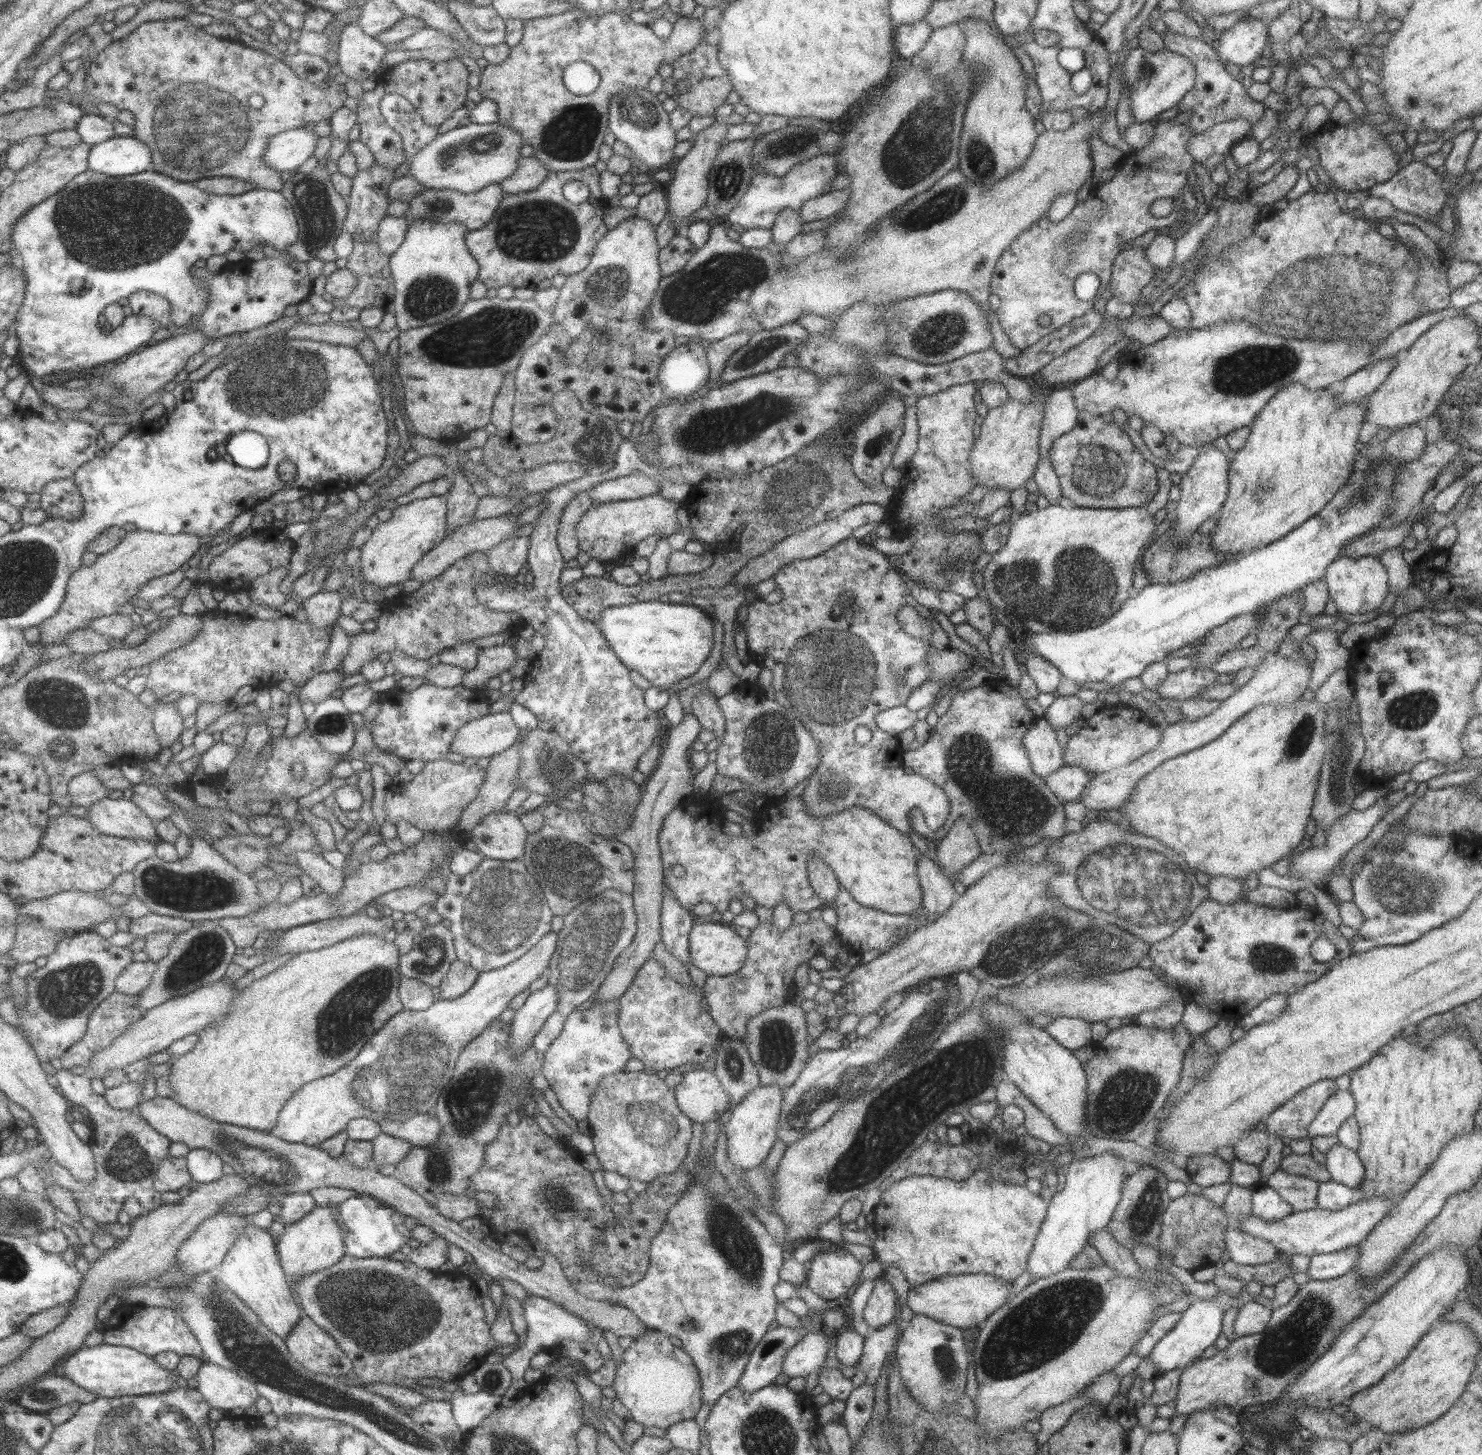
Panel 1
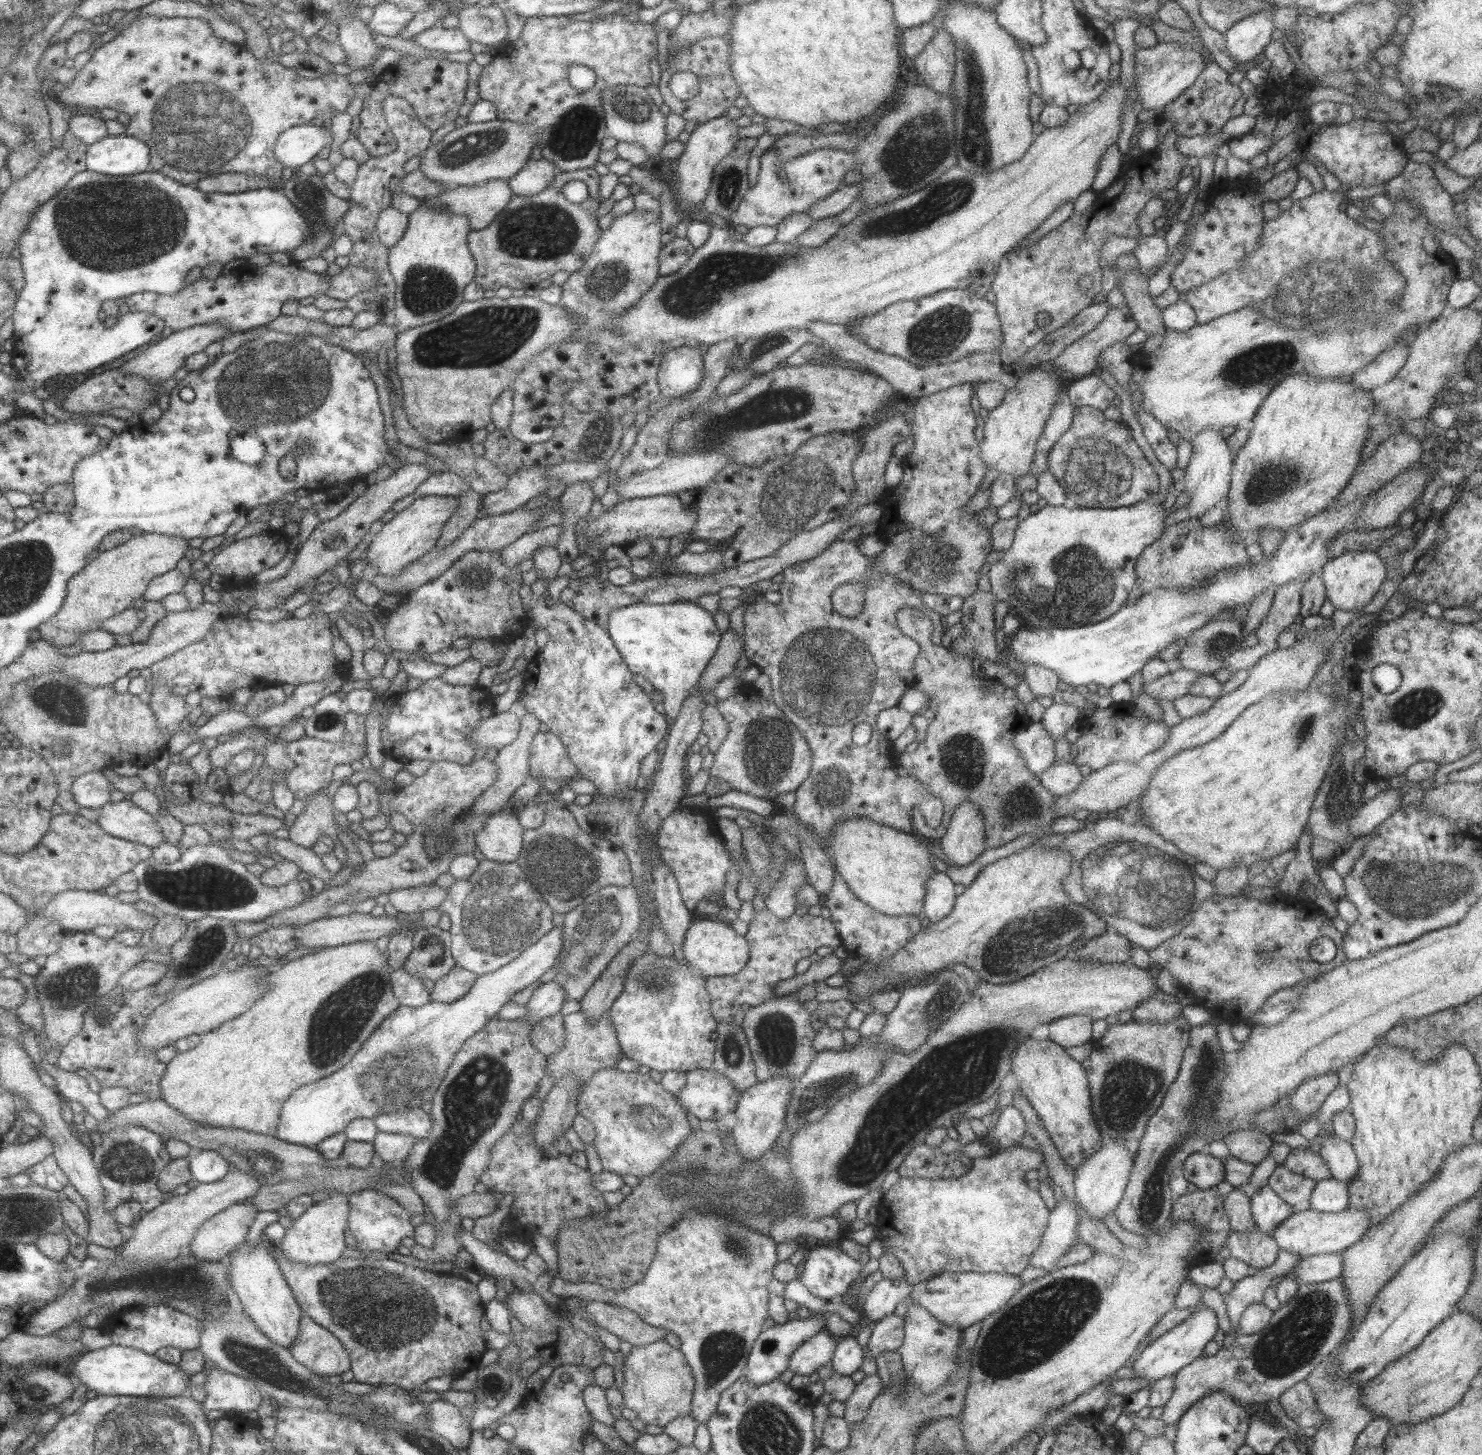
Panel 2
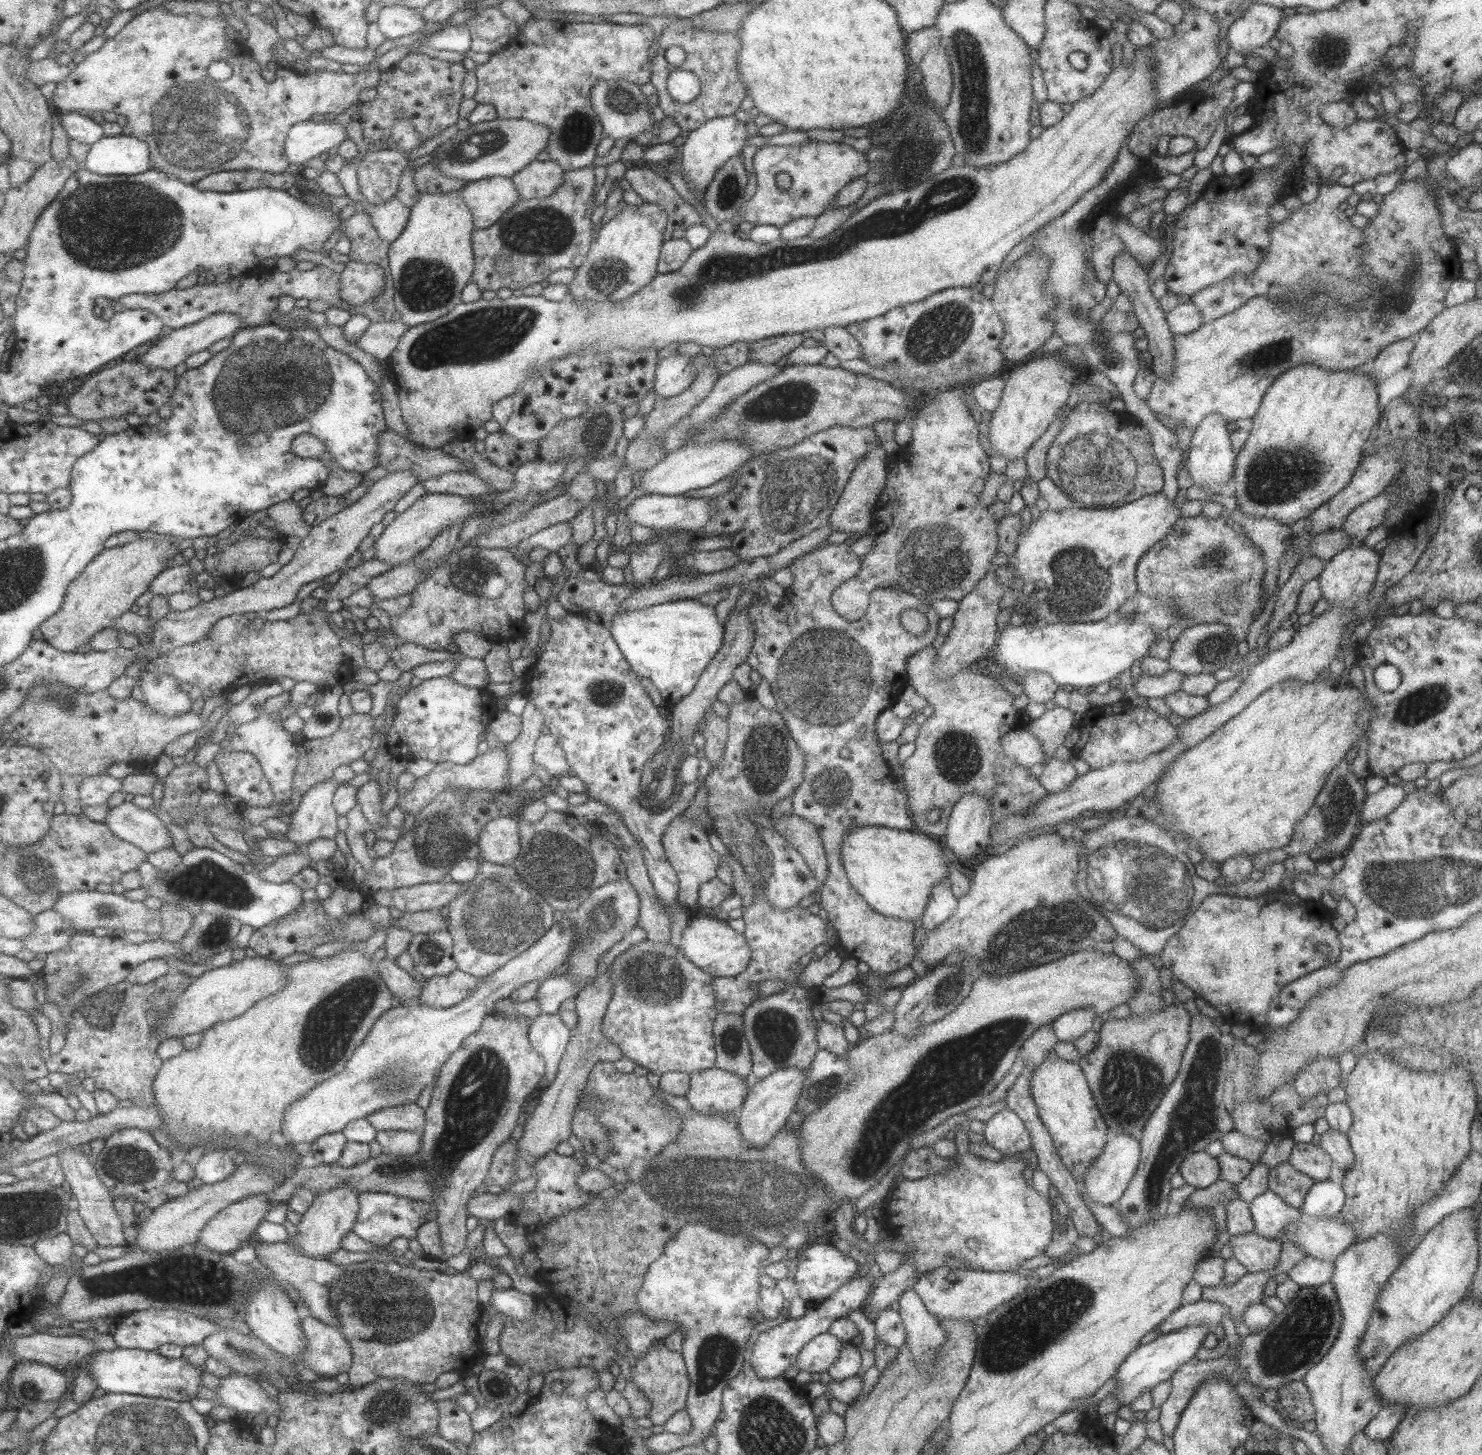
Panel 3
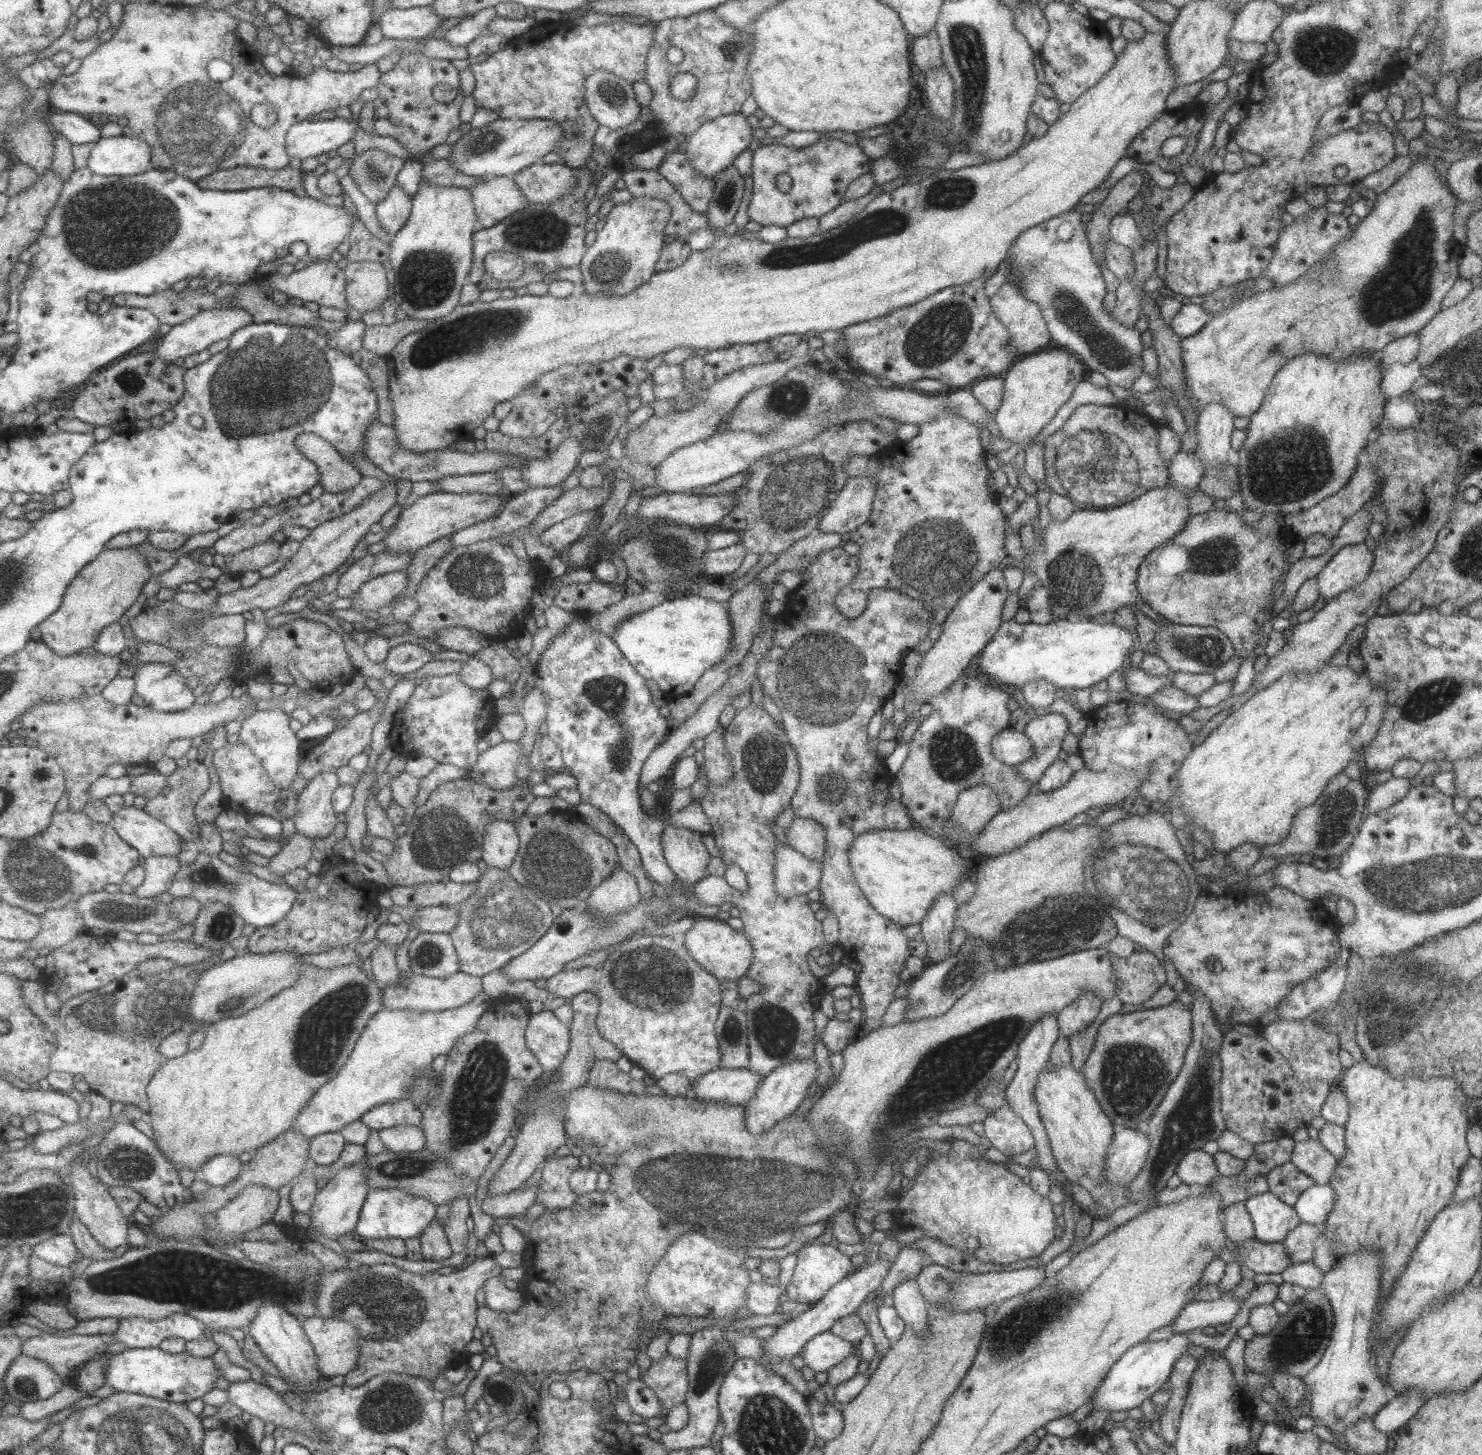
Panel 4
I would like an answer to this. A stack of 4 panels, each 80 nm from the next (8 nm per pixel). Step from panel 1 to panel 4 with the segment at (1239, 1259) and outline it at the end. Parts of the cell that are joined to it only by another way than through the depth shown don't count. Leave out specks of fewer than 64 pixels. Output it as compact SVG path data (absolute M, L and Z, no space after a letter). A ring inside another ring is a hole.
M1253 1238L1235 1247L1243 1266L1255 1274L1277 1274L1290 1264L1281 1243L1263 1243Z

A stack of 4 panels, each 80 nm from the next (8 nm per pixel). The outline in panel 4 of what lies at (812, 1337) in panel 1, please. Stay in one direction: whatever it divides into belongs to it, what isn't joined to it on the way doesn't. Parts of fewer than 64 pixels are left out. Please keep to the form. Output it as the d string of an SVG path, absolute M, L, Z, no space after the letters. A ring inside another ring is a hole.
M825 1331L809 1339L802 1349L804 1365L814 1372L828 1371L832 1366L858 1353L858 1346Z

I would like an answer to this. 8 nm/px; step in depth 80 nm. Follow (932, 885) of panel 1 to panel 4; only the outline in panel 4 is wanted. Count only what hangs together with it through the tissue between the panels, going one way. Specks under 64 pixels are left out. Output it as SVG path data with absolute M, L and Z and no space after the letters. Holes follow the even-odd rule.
M940 894L919 923L920 935L926 944L924 966L943 961L949 952L949 937L954 928L955 911L959 906L950 894Z

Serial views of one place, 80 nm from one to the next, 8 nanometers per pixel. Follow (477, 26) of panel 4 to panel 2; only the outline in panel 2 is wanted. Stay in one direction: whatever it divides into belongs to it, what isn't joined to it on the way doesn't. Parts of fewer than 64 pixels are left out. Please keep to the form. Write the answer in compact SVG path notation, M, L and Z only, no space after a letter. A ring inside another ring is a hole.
M433 26L420 32L413 41L426 51L439 53L462 53L463 50L468 50L470 44L470 40L457 27L444 29L441 26Z

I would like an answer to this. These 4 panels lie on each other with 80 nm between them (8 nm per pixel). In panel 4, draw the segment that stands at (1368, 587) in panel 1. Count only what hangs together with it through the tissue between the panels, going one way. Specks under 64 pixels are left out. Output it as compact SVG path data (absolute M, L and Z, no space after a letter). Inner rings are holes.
M1364 543L1341 547L1316 574L1318 593L1329 600L1359 584L1369 574L1373 557Z

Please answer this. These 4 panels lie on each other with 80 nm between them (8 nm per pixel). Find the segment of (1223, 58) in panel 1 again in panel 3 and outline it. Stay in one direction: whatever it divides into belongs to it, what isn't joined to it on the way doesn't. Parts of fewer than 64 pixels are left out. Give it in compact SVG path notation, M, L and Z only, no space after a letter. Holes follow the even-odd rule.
M1253 3L1235 19L1226 32L1226 40L1242 56L1258 46L1265 46L1279 26L1280 10L1267 4Z

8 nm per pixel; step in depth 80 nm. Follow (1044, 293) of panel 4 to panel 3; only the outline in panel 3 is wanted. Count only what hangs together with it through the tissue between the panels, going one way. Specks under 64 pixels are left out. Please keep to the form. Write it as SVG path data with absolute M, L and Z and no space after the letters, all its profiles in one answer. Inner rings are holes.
M1124 140L1108 173L1091 190L1082 194L1079 200L1076 200L1066 212L1063 212L1062 216L1051 220L1045 228L1040 227L1035 232L1033 249L1030 250L1035 250L1049 259L1049 270L1047 270L1043 289L1051 291L1056 296L1056 305L1046 315L1046 318L1052 322L1053 333L1059 335L1063 345L1081 349L1082 358L1085 359L1088 368L1107 376L1109 382L1115 385L1120 394L1119 398L1124 402L1124 411L1137 419L1137 422L1147 429L1151 439L1153 456L1162 468L1164 483L1161 493L1169 500L1174 500L1179 490L1175 475L1178 464L1184 459L1183 450L1179 446L1176 434L1155 417L1155 413L1145 402L1137 398L1132 389L1132 382L1139 370L1139 360L1137 360L1138 350L1135 349L1131 333L1118 332L1107 336L1100 331L1099 321L1090 320L1090 310L1104 297L1106 286L1103 286L1097 278L1085 284L1085 271L1087 271L1085 250L1081 244L1081 236L1077 232L1079 226L1090 214L1090 210L1102 203L1128 176L1136 173L1139 159L1140 157L1136 157L1127 150Z

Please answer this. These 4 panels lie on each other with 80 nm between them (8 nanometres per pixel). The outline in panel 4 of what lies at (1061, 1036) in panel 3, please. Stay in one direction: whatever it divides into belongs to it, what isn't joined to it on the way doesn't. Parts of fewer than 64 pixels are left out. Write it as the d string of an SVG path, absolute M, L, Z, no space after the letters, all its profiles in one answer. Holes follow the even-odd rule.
M1093 991L1079 993L1078 997L1057 1012L1057 1022L1061 1036L1069 1038L1082 1026L1089 1026L1099 1012L1102 1000Z

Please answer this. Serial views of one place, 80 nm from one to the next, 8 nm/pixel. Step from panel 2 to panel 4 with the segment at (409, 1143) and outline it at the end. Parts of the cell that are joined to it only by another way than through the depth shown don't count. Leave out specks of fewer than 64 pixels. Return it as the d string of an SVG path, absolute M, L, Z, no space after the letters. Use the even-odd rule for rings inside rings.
M397 1125L382 1128L377 1134L387 1151L404 1153L425 1149L425 1135L421 1126Z

